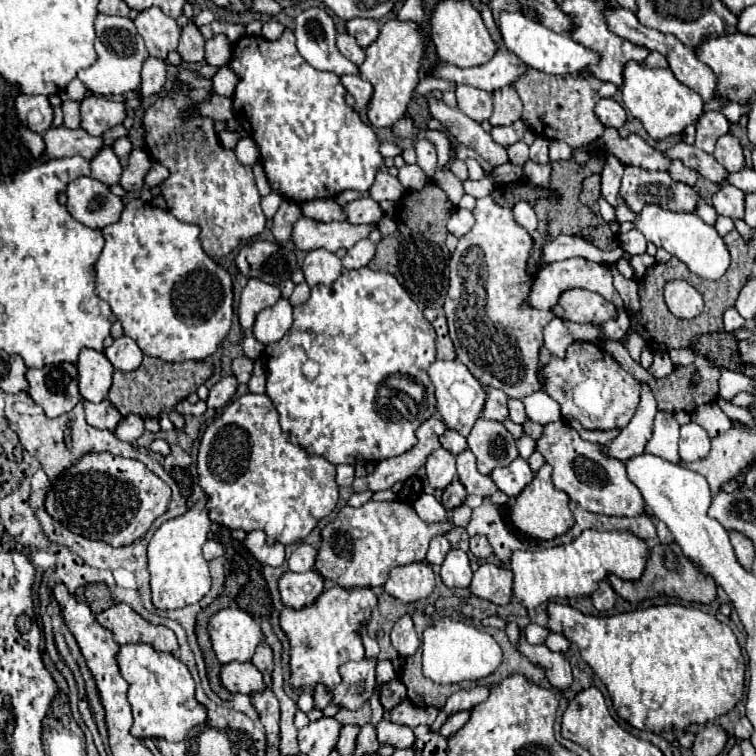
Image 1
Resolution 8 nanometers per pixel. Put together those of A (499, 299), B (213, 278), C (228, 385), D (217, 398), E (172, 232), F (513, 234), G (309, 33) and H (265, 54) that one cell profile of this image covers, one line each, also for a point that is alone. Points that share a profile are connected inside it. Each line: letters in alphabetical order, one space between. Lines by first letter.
A F
B E
C D
G
H

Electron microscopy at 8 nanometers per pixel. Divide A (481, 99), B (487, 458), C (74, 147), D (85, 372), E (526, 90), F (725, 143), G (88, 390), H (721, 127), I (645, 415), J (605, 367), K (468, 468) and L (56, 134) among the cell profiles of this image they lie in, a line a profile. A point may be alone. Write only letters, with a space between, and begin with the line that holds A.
A
B
C L
D G
E
F
H
I
J
K

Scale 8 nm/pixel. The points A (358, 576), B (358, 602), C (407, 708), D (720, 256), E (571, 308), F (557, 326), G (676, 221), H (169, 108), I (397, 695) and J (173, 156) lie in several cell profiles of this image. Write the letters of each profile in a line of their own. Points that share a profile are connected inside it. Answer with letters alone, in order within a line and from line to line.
A
B
C
D G
E
F
H J
I

